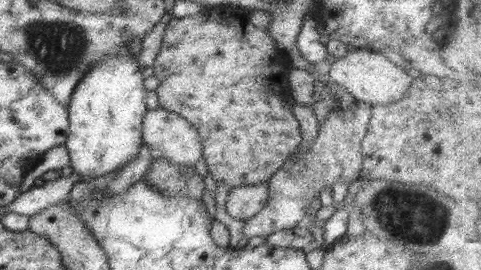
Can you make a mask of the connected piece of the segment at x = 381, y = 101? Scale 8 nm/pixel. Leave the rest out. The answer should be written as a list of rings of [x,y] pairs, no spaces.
[[[354,49],[329,64],[327,80],[336,84],[342,91],[350,93],[356,100],[367,105],[385,105],[395,103],[402,98],[409,87],[410,75],[399,66],[390,62],[382,53],[368,49]]]

